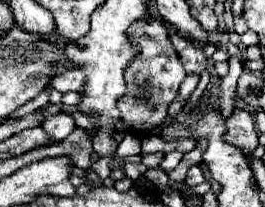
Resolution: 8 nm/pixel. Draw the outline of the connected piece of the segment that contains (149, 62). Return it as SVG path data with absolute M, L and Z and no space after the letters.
M158 20L134 22L128 36L130 42L142 46L142 52L132 60L132 64L124 72L126 94L118 98L118 110L120 110L120 118L132 130L136 130L140 138L144 138L150 134L150 130L162 126L162 120L168 116L168 106L176 100L178 88L186 78L186 72L174 52L174 46L168 40L168 28L164 22Z

